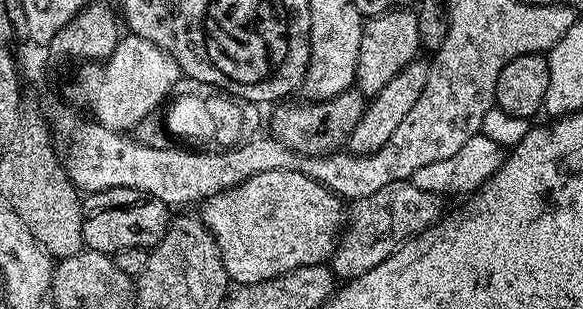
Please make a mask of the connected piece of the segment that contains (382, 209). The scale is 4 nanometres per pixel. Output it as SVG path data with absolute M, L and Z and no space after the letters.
M412 179L391 182L367 198L352 201L347 212L347 227L342 231L331 260L334 277L348 282L375 270L392 252L396 252L406 240L413 239L418 232L427 231L442 219L442 197L435 192L424 192L413 184Z

